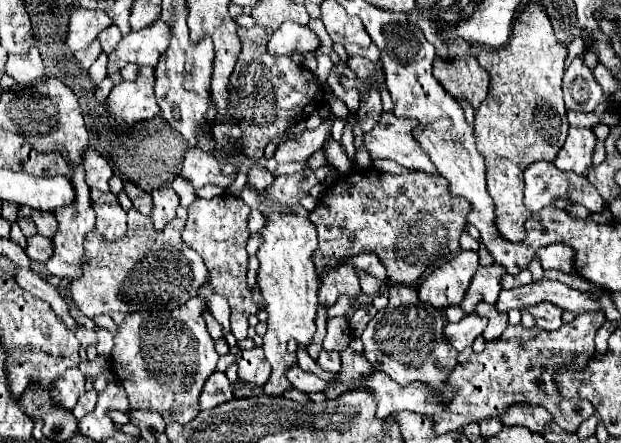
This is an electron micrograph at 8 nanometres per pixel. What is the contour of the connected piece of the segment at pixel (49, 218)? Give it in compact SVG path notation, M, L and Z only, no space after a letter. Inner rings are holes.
M20 205L18 207L18 218L21 217L31 217L34 223L38 225L38 233L40 235L44 235L44 237L50 237L52 233L56 233L56 219L54 219L54 215L48 211L48 213L44 213L44 211L38 211L26 206Z

